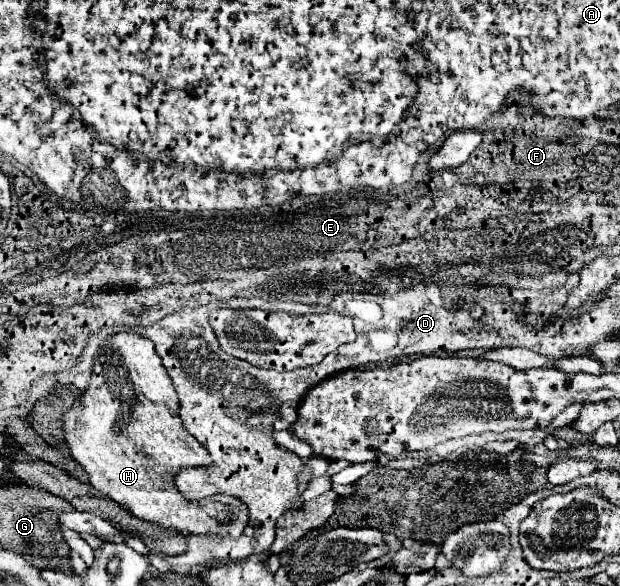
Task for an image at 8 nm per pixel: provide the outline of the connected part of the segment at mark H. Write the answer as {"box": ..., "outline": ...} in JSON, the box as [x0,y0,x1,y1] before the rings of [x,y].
{"box":[51,333,249,539],"outline":[[[117,333],[109,337],[95,357],[91,383],[83,391],[83,397],[77,397],[77,403],[71,407],[63,407],[61,415],[57,417],[59,421],[55,427],[57,435],[51,465],[63,467],[69,475],[73,475],[73,461],[77,461],[85,469],[89,485],[133,511],[137,519],[157,523],[165,529],[185,531],[201,537],[209,535],[215,539],[237,539],[245,529],[245,523],[249,521],[249,509],[239,499],[233,499],[231,495],[211,495],[209,499],[199,499],[199,503],[193,503],[177,491],[177,473],[189,467],[209,467],[211,455],[205,451],[205,447],[201,447],[201,443],[197,443],[197,439],[193,439],[193,435],[185,431],[179,417],[177,391],[149,339],[135,333]]]}

